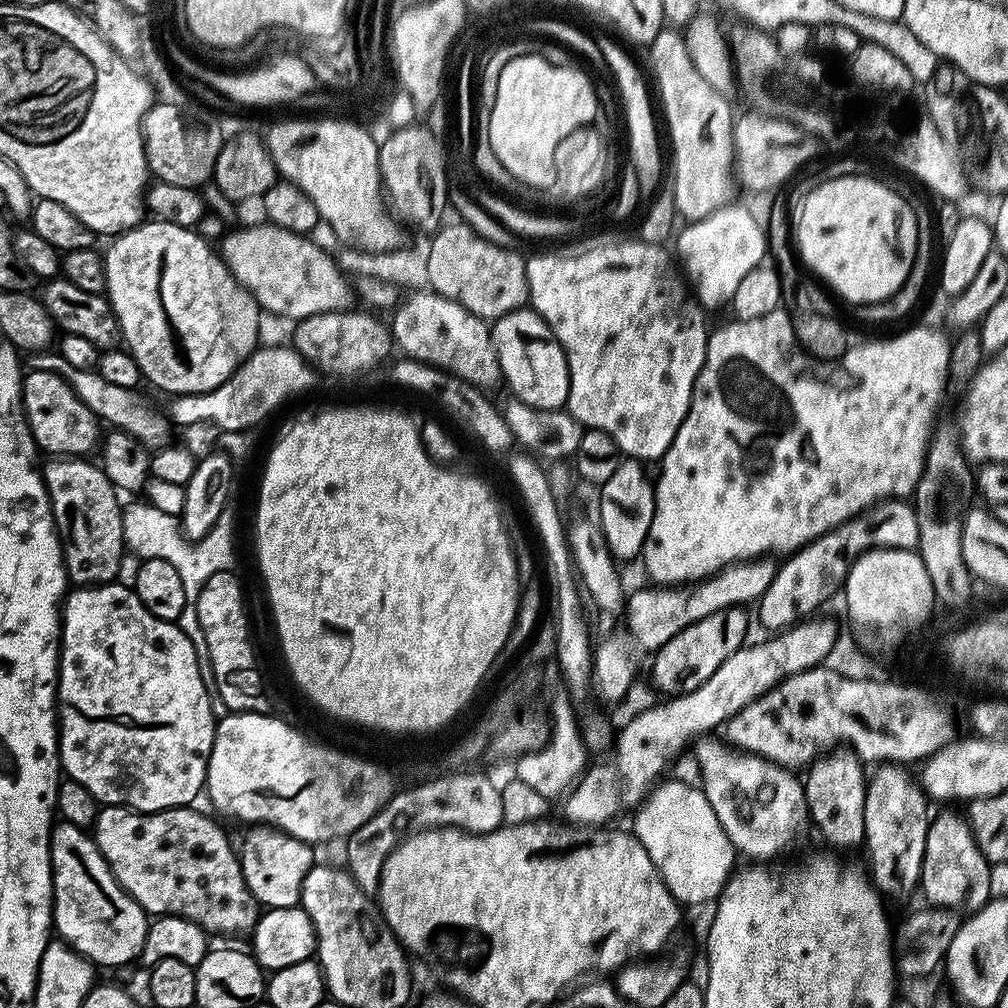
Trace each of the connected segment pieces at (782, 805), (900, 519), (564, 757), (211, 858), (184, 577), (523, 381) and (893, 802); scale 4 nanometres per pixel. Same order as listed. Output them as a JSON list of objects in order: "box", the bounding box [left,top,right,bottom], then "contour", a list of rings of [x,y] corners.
[{"box":[692,737,810,862],"contour":[[[699,737],[692,748],[702,778],[700,789],[706,794],[714,814],[722,823],[722,830],[726,831],[726,836],[735,846],[737,853],[750,857],[754,862],[768,862],[768,859],[792,847],[803,836],[806,826],[809,827],[810,817],[803,781],[791,769],[783,768],[752,753],[741,752],[714,737]]]},{"box":[758,498,919,630],"contour":[[[904,498],[881,500],[879,504],[865,508],[859,516],[842,522],[817,540],[811,540],[797,552],[791,553],[785,564],[779,565],[770,590],[766,590],[758,601],[760,624],[764,628],[783,630],[793,621],[811,617],[815,608],[822,607],[835,592],[837,595],[843,589],[854,562],[865,552],[873,552],[875,548],[897,548],[911,552],[919,547],[915,507]]]},{"box":[515,688,588,802],"contour":[[[558,688],[548,703],[548,716],[550,719],[549,740],[544,747],[535,752],[525,753],[515,761],[516,778],[526,785],[531,786],[534,791],[546,797],[549,802],[559,799],[565,795],[571,786],[583,775],[588,761],[588,749],[584,745],[578,718],[574,716],[572,696],[564,688]]]},{"box":[94,806,258,936],"contour":[[[104,806],[97,811],[94,821],[94,839],[98,850],[104,855],[104,860],[110,866],[110,870],[114,874],[114,878],[120,883],[125,890],[134,898],[134,902],[138,902],[138,906],[142,906],[149,917],[158,916],[181,916],[190,922],[199,924],[205,932],[220,936],[232,936],[235,932],[251,933],[255,928],[258,919],[258,905],[256,899],[250,894],[244,879],[242,878],[242,870],[238,859],[237,849],[234,844],[228,841],[228,836],[211,820],[208,816],[203,816],[200,812],[195,812],[195,807],[185,806],[183,808],[167,808],[164,812],[137,812],[130,808],[122,808],[119,806]]]},{"box":[121,502,235,600],"contour":[[[147,502],[138,504],[128,503],[121,509],[123,514],[123,540],[127,551],[140,560],[162,558],[169,561],[181,576],[182,586],[185,588],[186,600],[198,600],[202,586],[207,579],[216,573],[229,572],[235,569],[234,558],[234,516],[232,511],[226,510],[219,516],[214,526],[205,538],[191,542],[185,540],[180,530],[177,517],[162,514],[160,510]]]},{"box":[491,306,568,408],"contour":[[[525,306],[498,318],[491,325],[500,375],[511,395],[535,408],[564,408],[568,403],[568,363],[564,347],[554,338],[550,326],[531,307]]]},{"box":[864,762,930,900],"contour":[[[884,762],[876,773],[871,773],[866,790],[866,806],[864,807],[864,843],[868,848],[868,864],[872,867],[870,879],[881,897],[889,896],[892,900],[904,900],[913,891],[917,891],[922,870],[922,858],[926,850],[926,834],[930,823],[929,801],[926,799],[919,783],[908,773],[907,767]]]}]

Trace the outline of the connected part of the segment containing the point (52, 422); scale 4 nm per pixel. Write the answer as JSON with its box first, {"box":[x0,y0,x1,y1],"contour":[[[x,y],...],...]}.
{"box":[22,369,102,458],"contour":[[[31,369],[24,372],[22,386],[22,402],[24,416],[36,439],[37,449],[44,448],[48,454],[55,454],[60,458],[84,458],[92,452],[102,440],[101,421],[97,419],[86,404],[80,401],[67,381],[58,373],[46,370]]]}

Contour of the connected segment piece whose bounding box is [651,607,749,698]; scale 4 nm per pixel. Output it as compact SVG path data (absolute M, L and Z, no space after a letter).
M743 607L718 610L674 634L670 642L662 645L651 657L652 684L665 697L684 696L690 690L698 690L730 654L745 647L748 636L748 616Z

